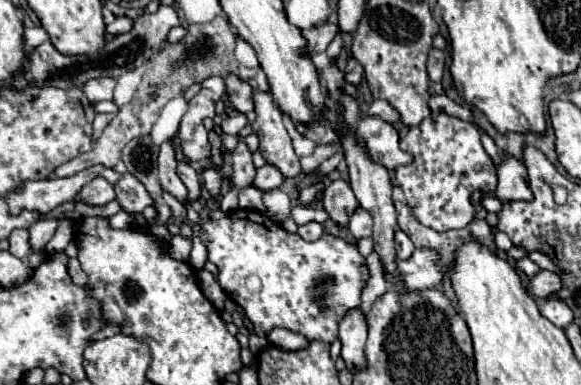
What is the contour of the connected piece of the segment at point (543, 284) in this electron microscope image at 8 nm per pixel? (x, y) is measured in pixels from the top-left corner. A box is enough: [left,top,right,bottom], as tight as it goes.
[529,270,565,298]

